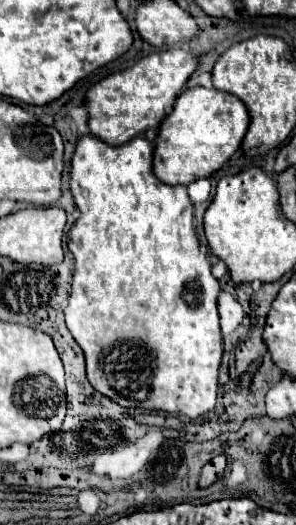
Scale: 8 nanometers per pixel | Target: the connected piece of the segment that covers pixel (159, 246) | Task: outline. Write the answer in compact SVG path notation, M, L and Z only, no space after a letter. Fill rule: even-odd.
M84 135L74 151L72 157L72 171L70 171L70 189L76 201L76 207L80 209L78 221L68 231L68 249L74 255L76 271L72 277L72 293L68 307L64 309L66 315L66 327L76 339L76 343L82 347L86 355L86 377L90 385L104 397L116 401L118 405L130 409L150 409L150 411L166 411L166 413L182 413L190 419L196 419L210 409L214 409L216 403L216 391L218 391L218 367L222 361L222 335L220 335L220 323L218 323L218 311L216 311L216 299L220 293L218 281L212 277L212 265L206 259L206 253L200 249L198 237L192 227L194 207L188 199L186 187L176 185L170 187L162 183L152 173L152 145L146 141L146 137L136 137L120 147L106 145L104 141L96 141L98 137Z

